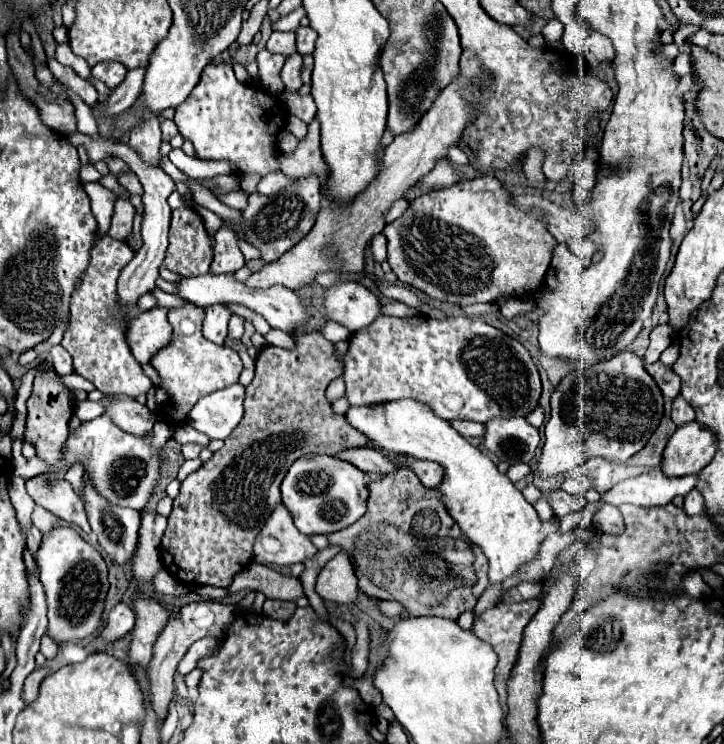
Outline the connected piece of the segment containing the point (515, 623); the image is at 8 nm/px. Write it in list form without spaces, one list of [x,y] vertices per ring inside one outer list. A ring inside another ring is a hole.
[[[540,598],[534,600],[526,600],[520,604],[496,604],[494,608],[486,610],[476,622],[474,622],[474,634],[480,636],[484,642],[492,644],[492,648],[498,654],[498,666],[496,666],[496,688],[500,694],[500,702],[506,708],[506,682],[510,678],[510,670],[516,662],[516,654],[522,642],[522,632],[528,624],[528,620],[536,614],[536,610],[540,608]]]

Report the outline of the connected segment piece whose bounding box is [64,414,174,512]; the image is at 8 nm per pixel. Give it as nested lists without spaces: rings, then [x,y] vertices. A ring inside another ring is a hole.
[[[102,414],[90,422],[82,422],[76,430],[70,432],[70,438],[64,444],[64,456],[68,462],[66,468],[80,460],[96,490],[108,502],[142,512],[150,502],[154,486],[160,478],[160,458],[156,458],[156,450],[160,450],[160,446],[164,446],[172,438],[172,434],[174,430],[170,424],[156,424],[148,438],[136,438],[114,426],[110,418]]]

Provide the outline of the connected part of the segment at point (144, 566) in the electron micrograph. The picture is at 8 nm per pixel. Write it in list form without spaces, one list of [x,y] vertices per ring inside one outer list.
[[[142,512],[140,536],[138,536],[138,552],[134,558],[134,576],[138,580],[150,582],[152,576],[160,570],[160,538],[166,530],[166,518],[160,514]]]

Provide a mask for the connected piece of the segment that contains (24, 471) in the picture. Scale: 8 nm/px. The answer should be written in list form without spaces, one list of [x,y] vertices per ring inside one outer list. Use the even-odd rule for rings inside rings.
[[[16,438],[12,441],[13,474],[29,480],[39,474],[46,473],[50,467],[37,456],[28,461],[22,456],[23,440]]]

